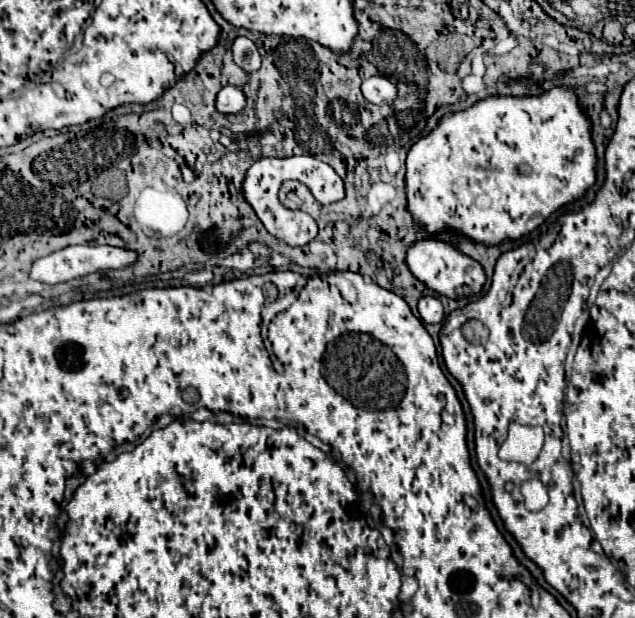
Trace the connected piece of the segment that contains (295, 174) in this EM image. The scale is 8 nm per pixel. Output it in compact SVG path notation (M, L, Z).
M288 156L288 158L260 158L260 160L256 160L256 162L248 168L248 172L246 172L246 176L244 176L244 182L242 182L244 198L246 198L246 202L254 208L254 212L258 214L258 218L262 220L262 224L266 226L266 230L268 230L272 236L276 236L278 240L284 240L284 238L280 238L280 202L278 202L278 193L282 182L286 180L304 182L320 204L332 204L332 202L338 202L338 200L344 198L344 180L330 168L330 164L326 164L326 162L322 162L322 160L314 158L314 156Z

